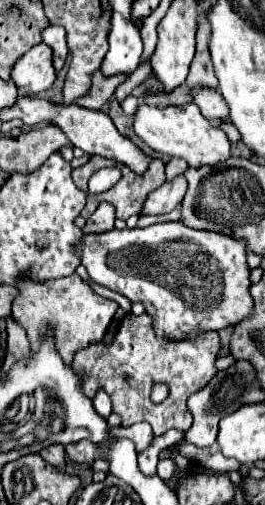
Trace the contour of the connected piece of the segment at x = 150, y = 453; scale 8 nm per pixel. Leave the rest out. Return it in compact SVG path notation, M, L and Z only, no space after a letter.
M167 431L161 437L155 437L151 441L151 445L145 451L139 453L139 469L143 471L143 475L155 475L161 449L169 447L171 443L179 443L179 441L182 441L184 435L185 432L182 431Z

